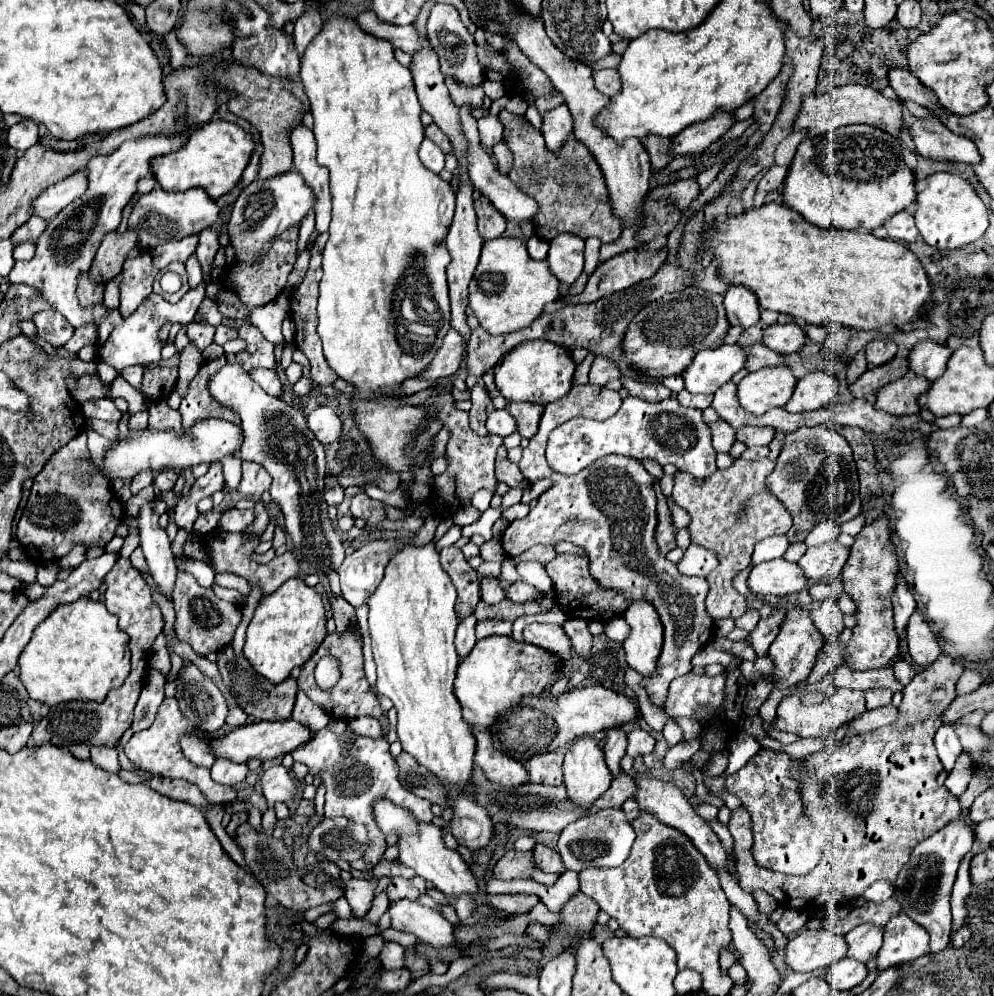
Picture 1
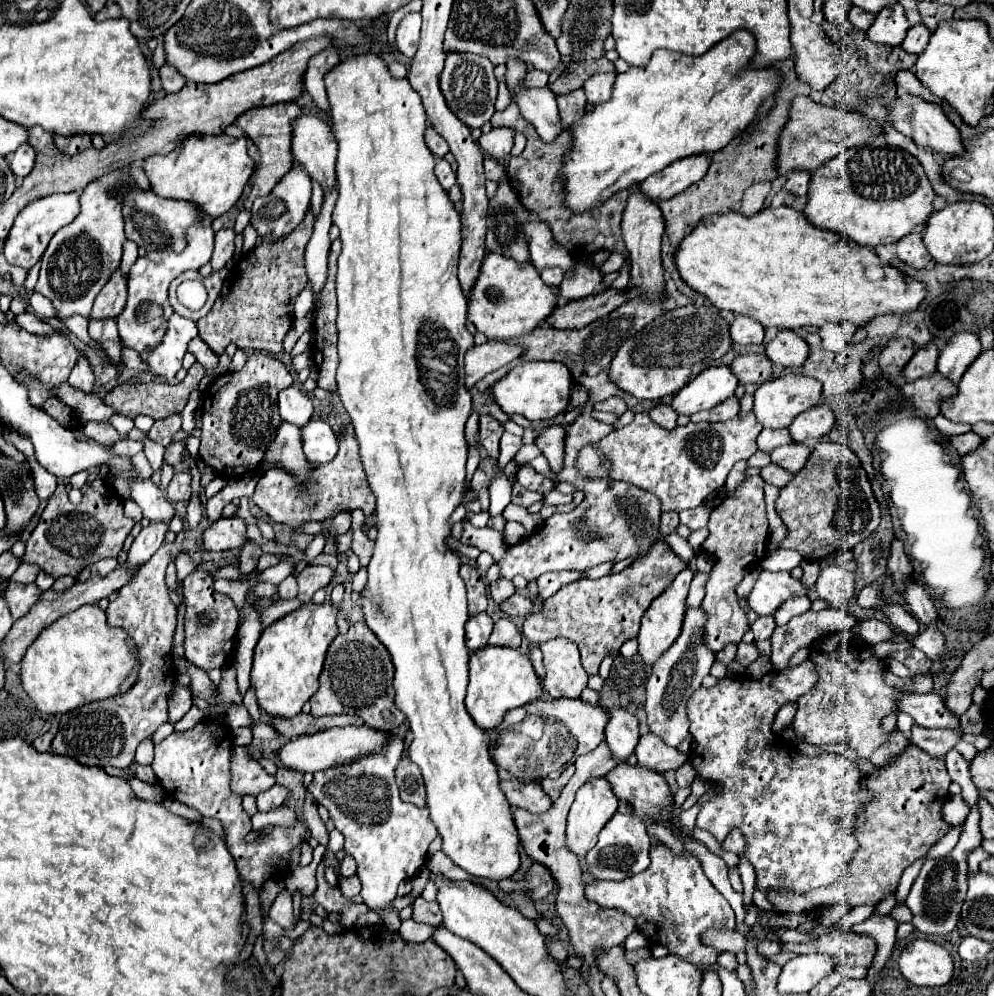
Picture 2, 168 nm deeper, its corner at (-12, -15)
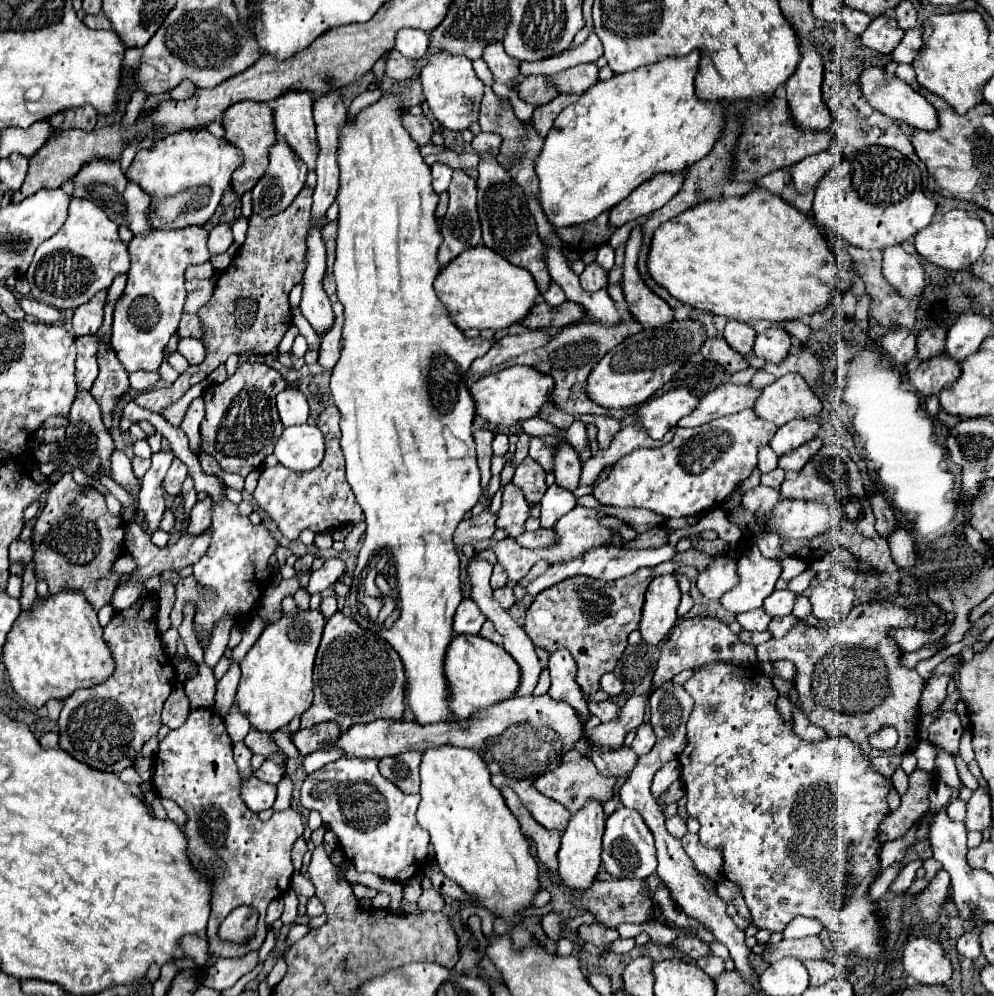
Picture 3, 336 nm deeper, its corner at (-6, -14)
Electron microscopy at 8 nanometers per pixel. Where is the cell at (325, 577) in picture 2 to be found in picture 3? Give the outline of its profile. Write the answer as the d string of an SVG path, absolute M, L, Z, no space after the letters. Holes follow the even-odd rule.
M329 558L329 560L325 560L325 564L319 570L311 572L311 580L309 580L307 592L309 594L323 592L331 584L335 584L343 576L343 572L345 572L343 558Z

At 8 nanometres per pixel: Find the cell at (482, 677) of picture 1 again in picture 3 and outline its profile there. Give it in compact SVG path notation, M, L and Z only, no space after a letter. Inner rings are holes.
M455 634L445 654L445 680L449 686L449 708L455 718L469 718L473 710L497 704L511 698L517 690L519 670L513 658L505 654L503 646L493 644L481 636L473 634Z

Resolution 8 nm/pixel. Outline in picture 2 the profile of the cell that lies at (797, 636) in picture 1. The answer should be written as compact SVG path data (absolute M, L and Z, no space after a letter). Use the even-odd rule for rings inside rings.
M805 659L803 663L795 665L795 667L789 667L789 669L783 669L783 671L771 671L767 673L763 679L759 681L753 681L749 677L723 677L719 681L717 687L713 689L705 689L705 687L699 687L687 701L687 717L689 717L689 733L693 735L695 739L695 749L691 751L689 755L689 761L693 763L695 771L699 777L711 781L711 783L717 783L717 785L723 785L725 787L725 793L719 797L719 799L713 799L709 803L703 805L699 817L697 817L697 827L709 831L719 843L723 843L723 839L727 837L727 833L737 827L743 831L745 835L745 857L749 859L749 863L755 867L755 873L757 873L757 887L761 891L769 891L769 889L779 889L779 887L787 887L791 891L797 891L797 893L805 893L805 891L811 891L811 889L817 889L817 887L827 887L829 883L841 879L847 871L847 861L851 861L851 855L855 853L855 847L857 847L857 841L855 841L855 835L853 835L853 817L857 815L859 809L863 809L863 805L871 799L869 793L865 789L861 789L861 773L859 769L849 761L845 759L843 755L837 755L837 753L823 753L821 757L805 757L801 755L797 749L785 745L777 735L773 735L771 731L771 725L773 725L773 719L775 719L775 713L787 703L787 701L795 701L799 699L803 693L811 691L817 683L817 667L811 659Z

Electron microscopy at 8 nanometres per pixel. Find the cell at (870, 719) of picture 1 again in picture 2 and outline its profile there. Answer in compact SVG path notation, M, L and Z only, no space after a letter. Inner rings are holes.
M917 723L911 727L911 745L927 751L935 757L945 757L951 747L961 741L961 731L957 729L927 729Z

